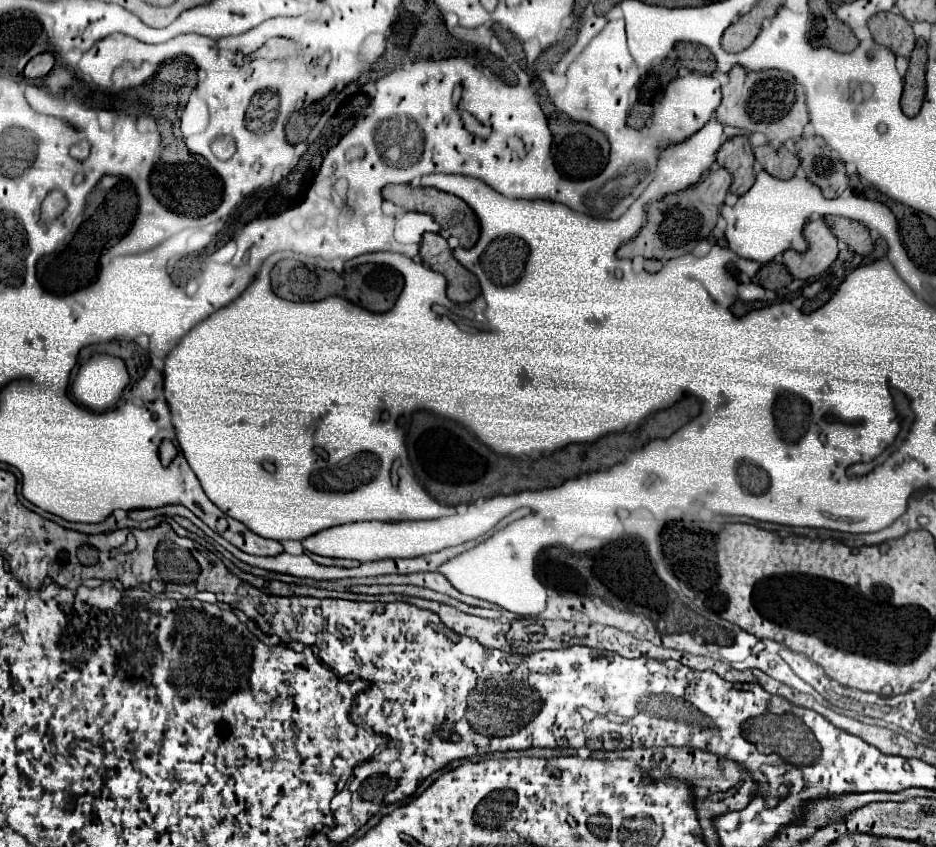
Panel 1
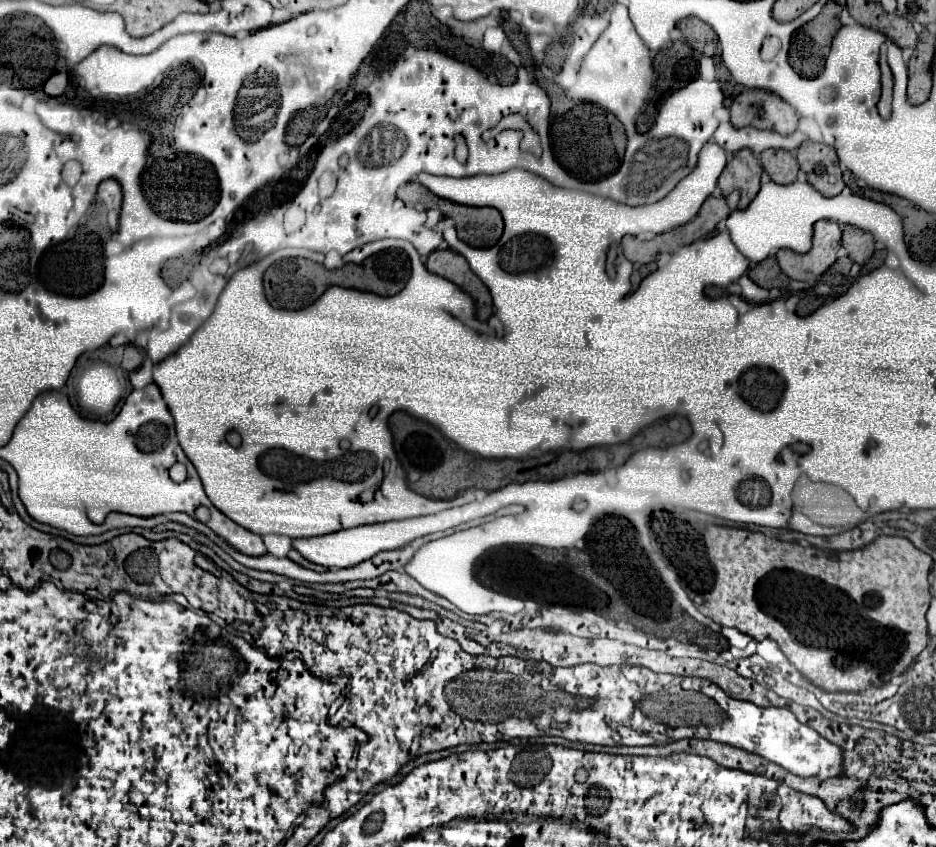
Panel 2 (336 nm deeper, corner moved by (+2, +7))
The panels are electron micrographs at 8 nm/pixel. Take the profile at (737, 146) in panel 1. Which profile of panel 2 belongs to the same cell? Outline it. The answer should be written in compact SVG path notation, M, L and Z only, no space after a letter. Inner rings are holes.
M741 150L729 160L725 172L719 176L719 188L727 198L733 190L739 192L739 210L745 210L751 200L757 196L761 186L761 166L757 158L749 150Z

